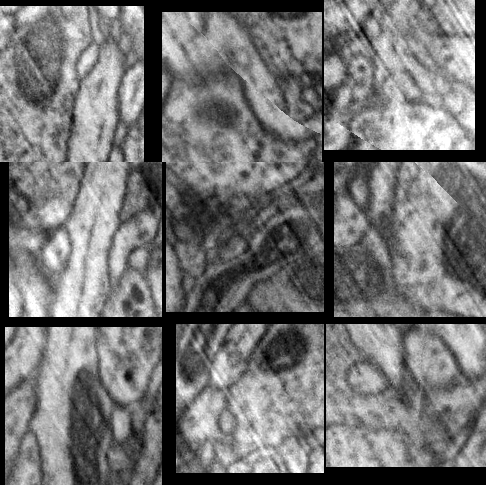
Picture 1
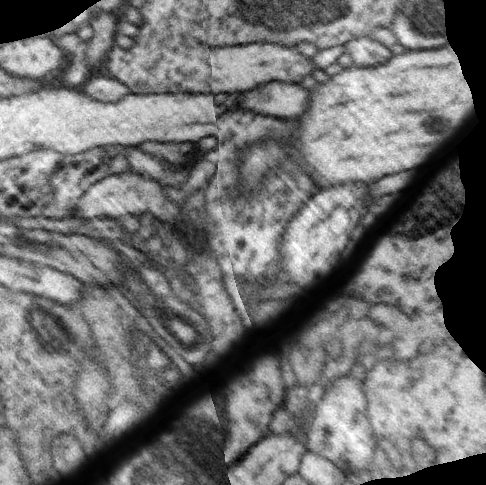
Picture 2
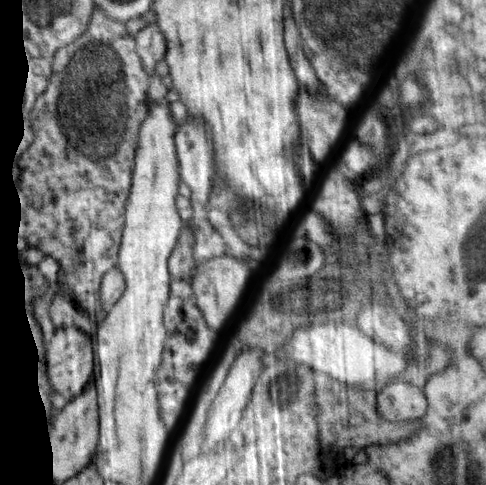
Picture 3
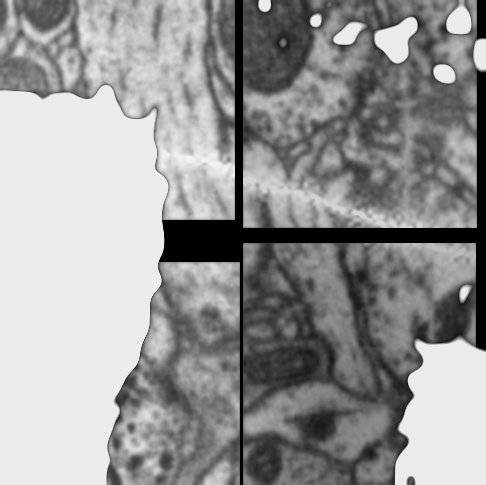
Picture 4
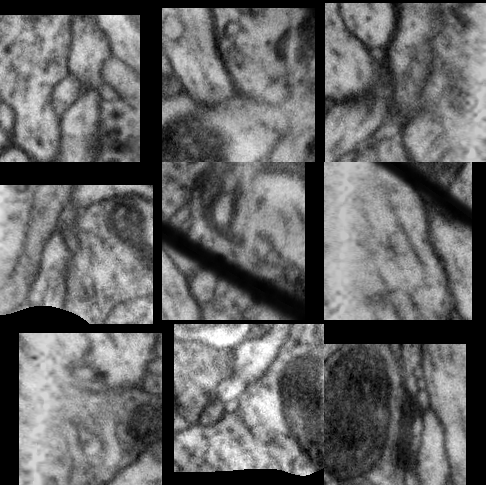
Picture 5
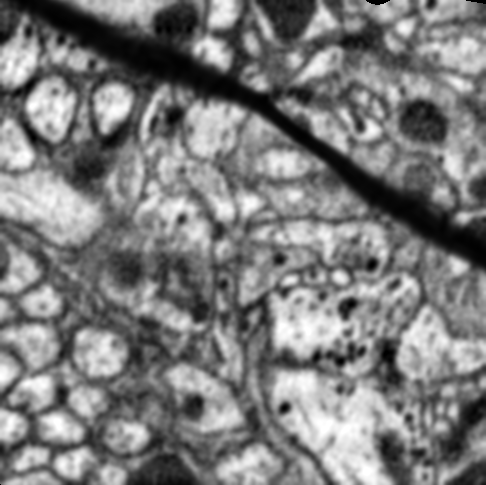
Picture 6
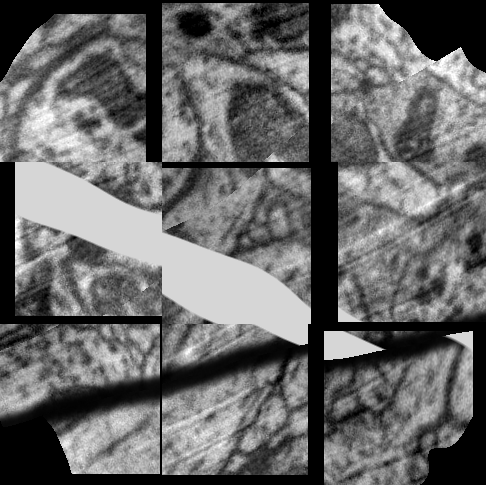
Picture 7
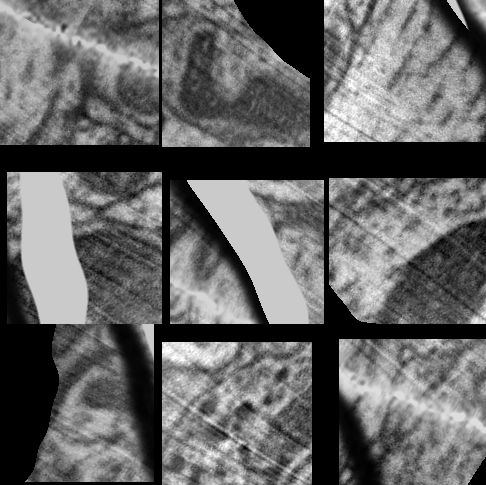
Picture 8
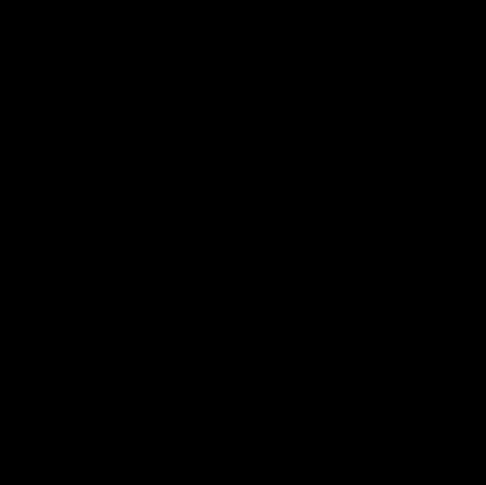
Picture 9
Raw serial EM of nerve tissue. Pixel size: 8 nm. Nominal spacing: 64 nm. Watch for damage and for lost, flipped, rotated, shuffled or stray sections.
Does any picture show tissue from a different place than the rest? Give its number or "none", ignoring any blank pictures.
6

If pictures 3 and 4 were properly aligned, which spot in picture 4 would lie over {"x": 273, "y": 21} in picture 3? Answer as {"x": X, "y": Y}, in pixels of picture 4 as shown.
{"x": 193, "y": 36}

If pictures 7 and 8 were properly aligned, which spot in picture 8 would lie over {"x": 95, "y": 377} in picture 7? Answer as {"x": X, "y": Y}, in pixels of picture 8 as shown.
{"x": 468, "y": 213}

